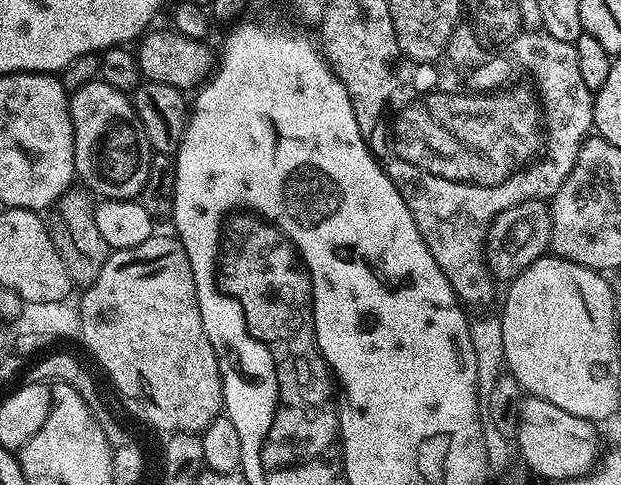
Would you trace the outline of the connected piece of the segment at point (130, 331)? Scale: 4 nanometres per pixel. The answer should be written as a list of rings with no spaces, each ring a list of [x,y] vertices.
[[[152,235],[138,246],[115,249],[109,255],[93,284],[85,287],[78,311],[81,318],[79,339],[84,340],[92,356],[108,371],[112,384],[128,400],[140,407],[140,412],[164,434],[173,432],[203,432],[224,407],[224,383],[220,377],[218,358],[206,330],[198,306],[194,286],[194,270],[190,258],[175,235]]]

